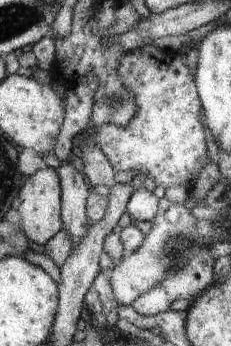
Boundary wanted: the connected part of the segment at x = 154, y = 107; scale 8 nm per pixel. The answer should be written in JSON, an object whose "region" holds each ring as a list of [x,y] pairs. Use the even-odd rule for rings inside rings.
{"region":[[[127,51],[120,58],[120,78],[123,78],[126,90],[134,96],[136,114],[128,122],[128,126],[118,126],[114,122],[102,124],[102,126],[89,126],[81,134],[73,138],[74,146],[82,148],[86,142],[94,142],[104,156],[108,158],[113,171],[118,173],[123,171],[131,175],[144,173],[146,178],[152,178],[156,186],[170,188],[175,185],[182,185],[187,188],[193,186],[198,176],[200,176],[202,166],[208,162],[206,160],[206,138],[204,138],[204,128],[200,124],[200,100],[196,92],[195,76],[186,70],[186,60],[184,56],[170,58],[168,54],[140,54],[140,52]]]}

